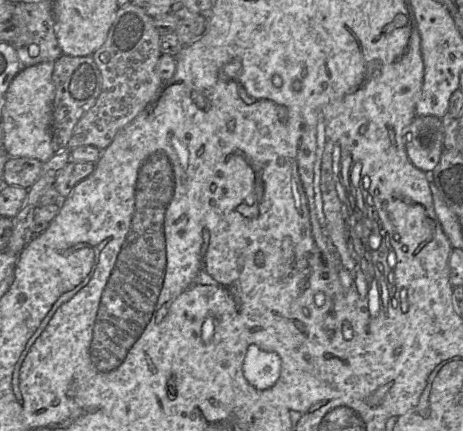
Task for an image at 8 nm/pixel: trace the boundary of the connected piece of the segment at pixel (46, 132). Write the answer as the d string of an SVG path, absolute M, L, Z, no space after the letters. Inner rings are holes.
M42 62L22 68L12 79L5 93L1 123L4 149L10 157L35 158L44 163L54 155L51 146L53 67L54 62Z

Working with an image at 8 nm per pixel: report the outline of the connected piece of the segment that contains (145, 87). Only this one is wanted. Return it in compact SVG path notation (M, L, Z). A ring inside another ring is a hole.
M134 3L118 7L105 42L91 55L101 73L101 92L95 104L76 123L68 142L70 150L78 146L104 150L116 133L150 103L163 82L156 73L161 56L160 38L154 18L142 8Z

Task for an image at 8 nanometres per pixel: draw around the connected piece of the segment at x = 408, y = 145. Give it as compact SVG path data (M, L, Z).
M416 115L406 129L405 148L409 160L418 169L431 173L444 149L442 118Z

